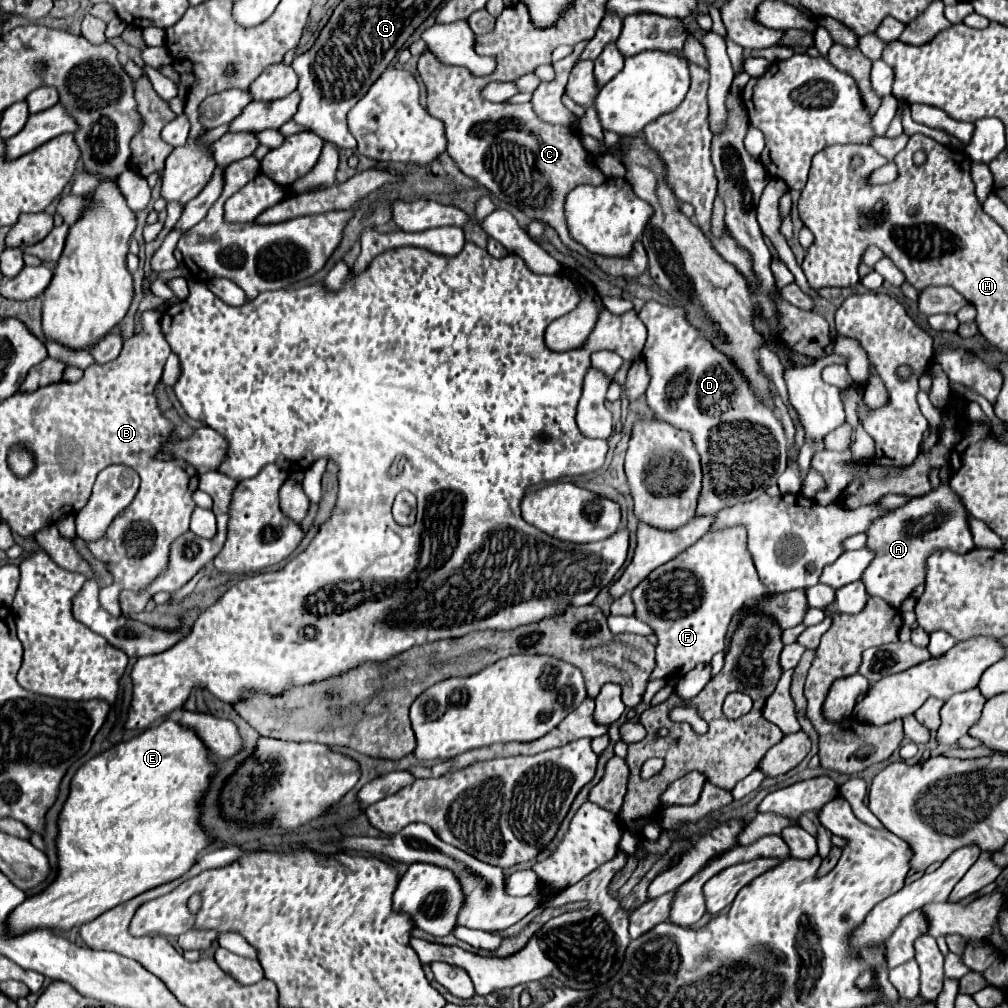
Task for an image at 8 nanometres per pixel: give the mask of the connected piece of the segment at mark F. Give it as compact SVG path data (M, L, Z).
M740 526L724 528L720 532L708 532L674 560L656 568L644 582L632 590L632 600L636 604L636 618L644 620L656 630L656 666L650 674L654 678L680 678L690 672L696 664L706 664L716 652L726 648L726 632L732 616L748 602L766 594L764 584L758 578L756 566L746 546L746 532Z

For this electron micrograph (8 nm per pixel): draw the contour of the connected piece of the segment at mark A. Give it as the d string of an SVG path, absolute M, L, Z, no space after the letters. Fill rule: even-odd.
M942 480L942 484L936 490L928 492L926 496L912 498L906 506L888 512L884 518L878 518L872 524L872 528L866 530L866 534L868 534L868 546L876 550L876 558L872 560L868 570L864 572L862 582L866 584L866 590L870 596L878 596L882 600L888 600L894 608L900 608L902 600L908 598L910 592L918 584L924 584L924 562L934 550L952 550L952 552L964 554L974 548L972 532L968 526L968 510L964 508L964 504L956 496L956 492L950 490L948 480Z

